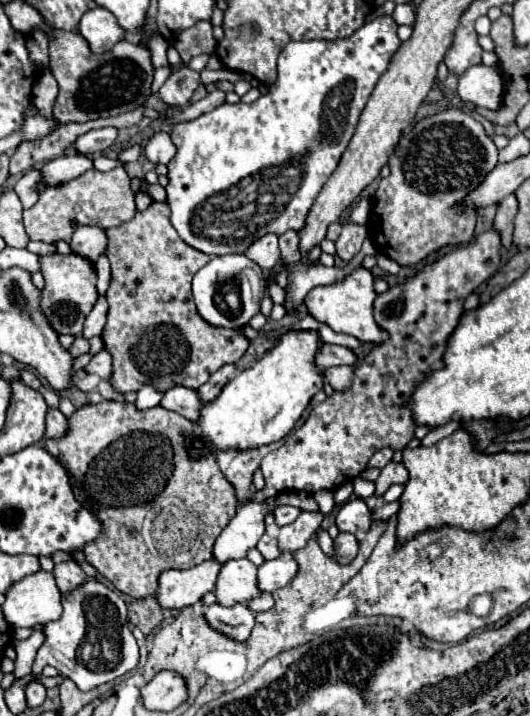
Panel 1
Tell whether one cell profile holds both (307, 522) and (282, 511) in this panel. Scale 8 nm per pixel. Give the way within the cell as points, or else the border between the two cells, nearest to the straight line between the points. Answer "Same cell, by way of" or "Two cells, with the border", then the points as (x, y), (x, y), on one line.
Two cells, with the border (277, 528), (286, 526), (287, 524), (291, 524), (291, 522), (295, 522), (295, 520), (304, 512)

